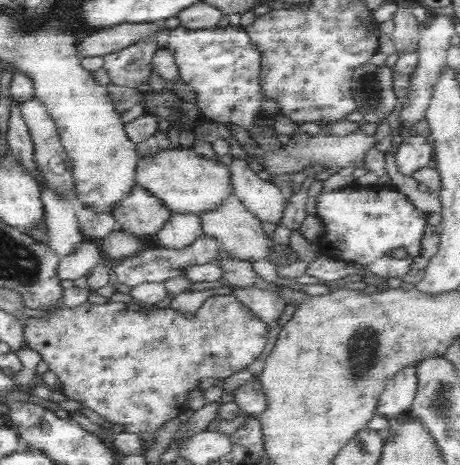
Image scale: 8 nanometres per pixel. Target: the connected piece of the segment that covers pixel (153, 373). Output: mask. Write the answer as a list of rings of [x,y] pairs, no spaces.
[[[230,295],[211,296],[211,298],[207,299],[193,316],[182,315],[171,307],[159,309],[146,307],[141,311],[133,311],[127,308],[126,304],[119,302],[109,302],[101,305],[85,302],[85,304],[73,308],[60,307],[46,317],[29,317],[23,324],[23,338],[26,346],[31,350],[35,350],[35,352],[38,352],[41,360],[47,362],[48,370],[51,370],[53,374],[57,375],[57,378],[62,382],[61,390],[65,391],[67,398],[81,402],[85,408],[91,408],[93,412],[97,412],[102,418],[106,418],[109,425],[119,424],[125,429],[123,432],[133,432],[134,434],[141,436],[143,438],[143,444],[145,444],[145,448],[147,448],[153,444],[155,434],[157,434],[166,420],[175,418],[181,412],[187,410],[187,398],[189,392],[195,388],[201,390],[199,383],[202,378],[211,376],[211,378],[226,379],[228,376],[235,374],[235,372],[247,368],[253,360],[259,358],[267,344],[268,328],[269,326],[262,320],[259,320],[248,306],[238,302],[232,295]]]

